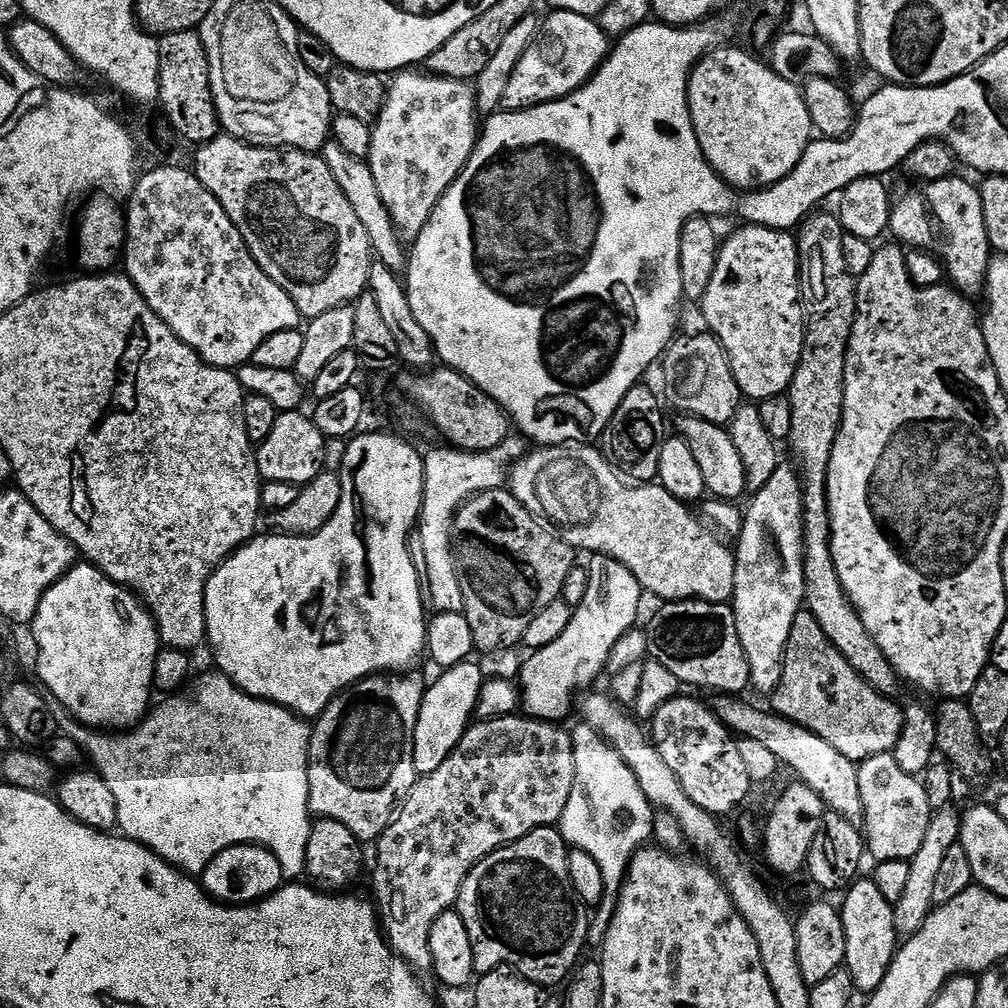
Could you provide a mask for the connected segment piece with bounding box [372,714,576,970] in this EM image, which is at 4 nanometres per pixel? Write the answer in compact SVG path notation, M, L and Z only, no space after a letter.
M527 714L499 716L493 720L480 720L473 723L458 742L455 750L446 758L446 762L442 762L442 766L438 766L438 770L421 775L417 779L416 785L412 787L412 793L408 795L407 800L397 811L392 824L374 844L377 868L377 872L372 876L372 888L376 891L374 903L378 909L382 931L390 947L396 951L396 955L411 964L413 969L431 969L432 959L428 949L430 946L430 930L434 930L434 922L438 922L438 918L442 918L442 914L451 912L457 907L460 891L470 874L470 870L474 870L474 866L478 866L478 862L485 860L492 852L496 852L499 848L505 848L508 844L518 842L526 834L530 834L539 828L550 828L559 825L562 814L566 810L566 802L570 802L575 777L572 733L567 727L564 729L564 726L559 723L547 720L534 720Z

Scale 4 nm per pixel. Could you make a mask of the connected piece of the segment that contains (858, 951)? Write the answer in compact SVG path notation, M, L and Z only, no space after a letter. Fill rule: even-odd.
M860 878L843 893L844 904L839 905L842 926L846 926L846 958L844 967L848 969L856 992L871 994L882 986L882 978L890 970L896 957L898 940L894 926L896 909L886 902L886 897L878 891L878 886L870 878Z

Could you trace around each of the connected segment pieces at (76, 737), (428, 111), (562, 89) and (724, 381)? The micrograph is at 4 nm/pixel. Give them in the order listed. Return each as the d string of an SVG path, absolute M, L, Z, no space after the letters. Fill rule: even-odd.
M212 670L212 673L197 686L196 693L189 700L176 699L180 698L165 699L168 700L165 704L158 705L159 703L157 703L139 724L123 734L97 734L87 726L75 726L76 728L67 729L68 737L84 750L90 764L92 760L91 767L100 773L106 786L110 786L110 791L114 793L114 802L118 802L119 831L127 839L149 848L155 856L160 856L173 868L179 868L180 871L189 874L203 874L211 860L230 846L261 844L263 848L268 848L278 858L278 862L284 868L285 877L303 877L306 866L306 848L310 842L310 830L314 823L308 806L308 795L310 794L310 778L308 777L309 725L304 725L307 723L289 708L271 704L269 700L259 700L246 695L219 670Z
M404 70L395 77L396 81L391 81L388 96L384 100L384 108L380 111L380 116L372 124L372 146L371 154L368 156L367 162L372 167L372 173L374 174L374 182L378 182L378 192L382 194L382 200L386 206L388 213L390 214L392 221L394 222L398 231L400 231L401 237L405 241L415 241L416 237L420 235L420 231L426 226L426 222L434 214L434 210L438 206L438 202L448 193L453 182L458 179L462 174L464 168L468 164L469 158L472 157L472 152L476 149L478 141L478 124L476 128L476 119L478 119L478 113L476 111L476 90L475 87L467 80L451 80L445 76L433 76L431 74L425 74L420 70Z
M553 11L551 15L548 21L543 21L540 35L528 47L514 68L514 74L510 74L510 82L506 82L503 107L509 112L536 108L577 92L591 80L608 57L610 40L608 44L607 34L596 25L593 17L558 11Z
M702 332L686 341L678 340L671 349L671 356L676 364L674 402L678 411L721 426L731 423L744 395L720 340L709 332Z

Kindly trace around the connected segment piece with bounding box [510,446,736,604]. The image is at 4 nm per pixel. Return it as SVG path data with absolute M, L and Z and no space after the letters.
M544 446L536 450L533 456L531 453L525 455L523 460L516 461L510 469L510 488L518 502L531 508L549 525L555 526L573 550L585 548L588 554L611 556L622 562L622 566L626 566L634 578L638 578L645 593L652 595L653 592L661 596L661 601L729 603L735 584L736 558L733 549L728 548L724 544L726 542L699 515L696 517L689 505L674 498L674 494L667 492L659 482L633 486L616 471L599 447L592 447L596 446Z

